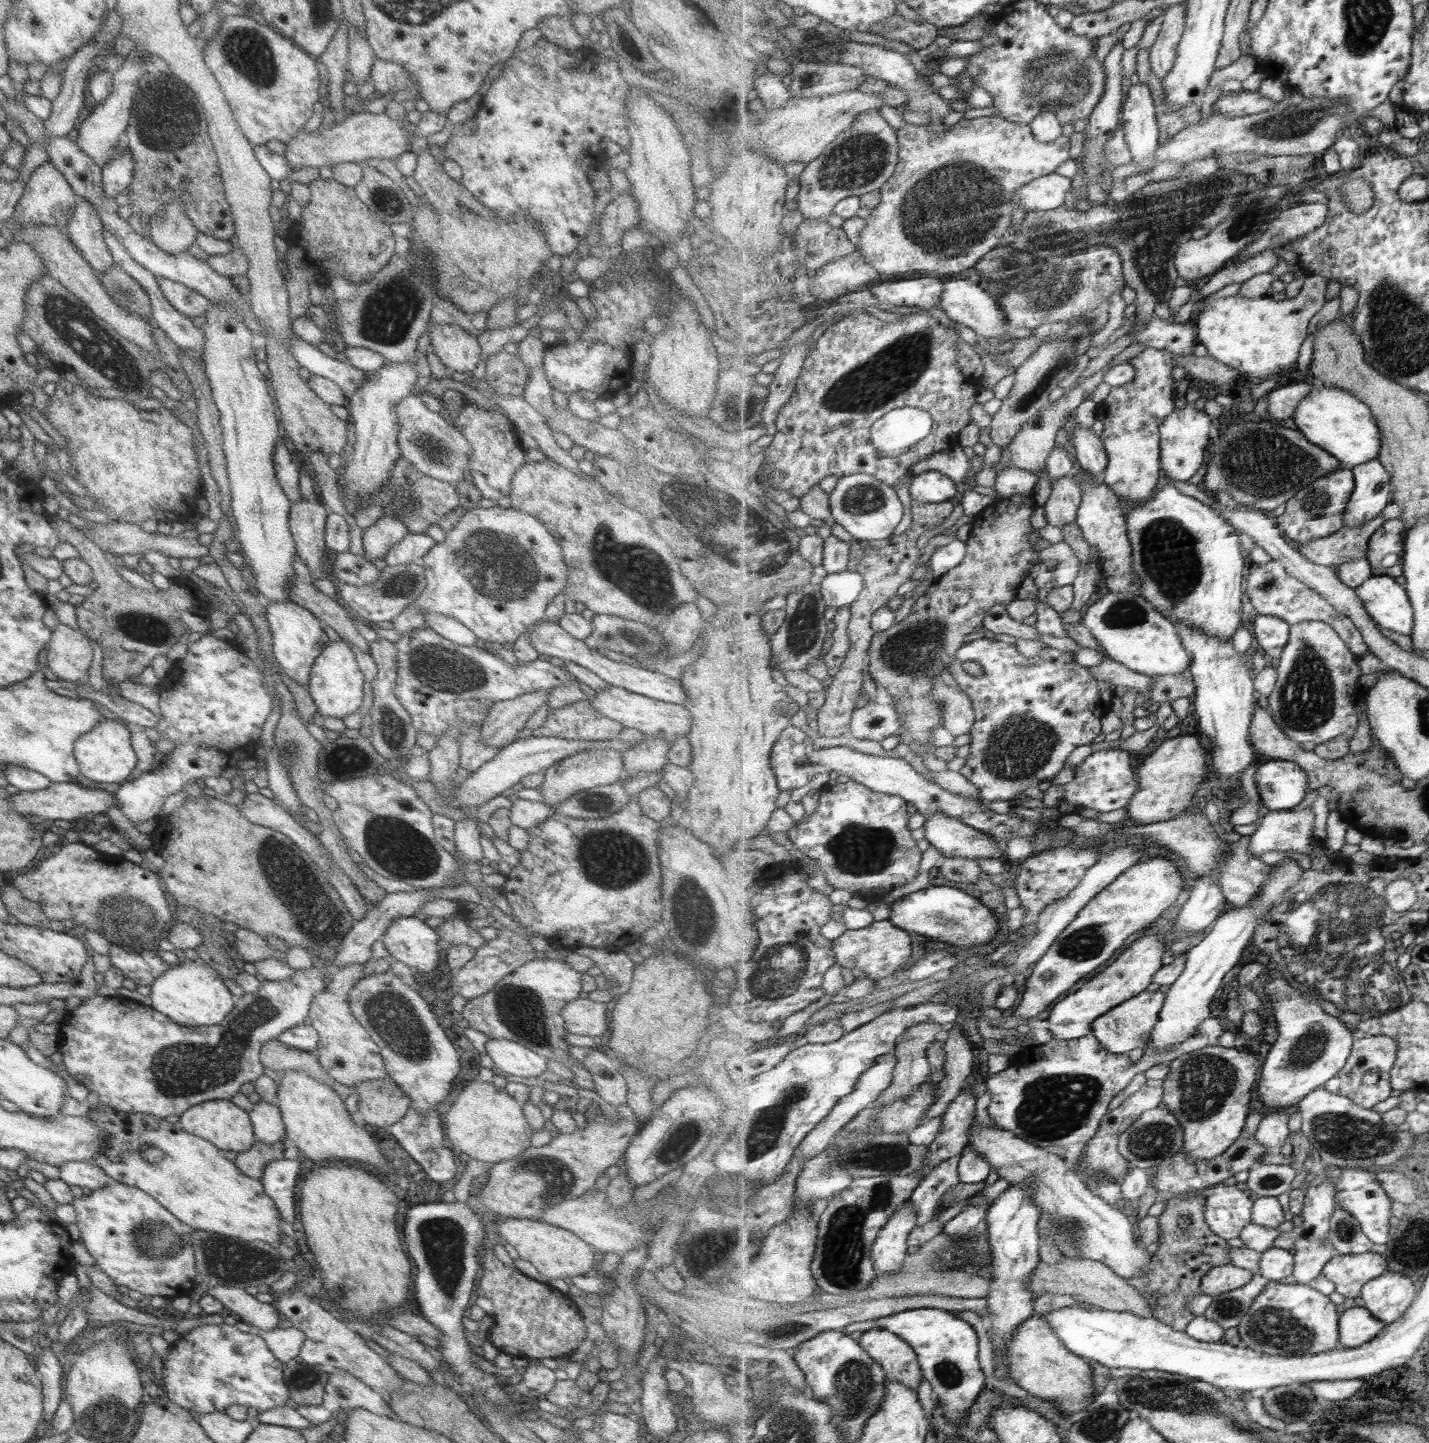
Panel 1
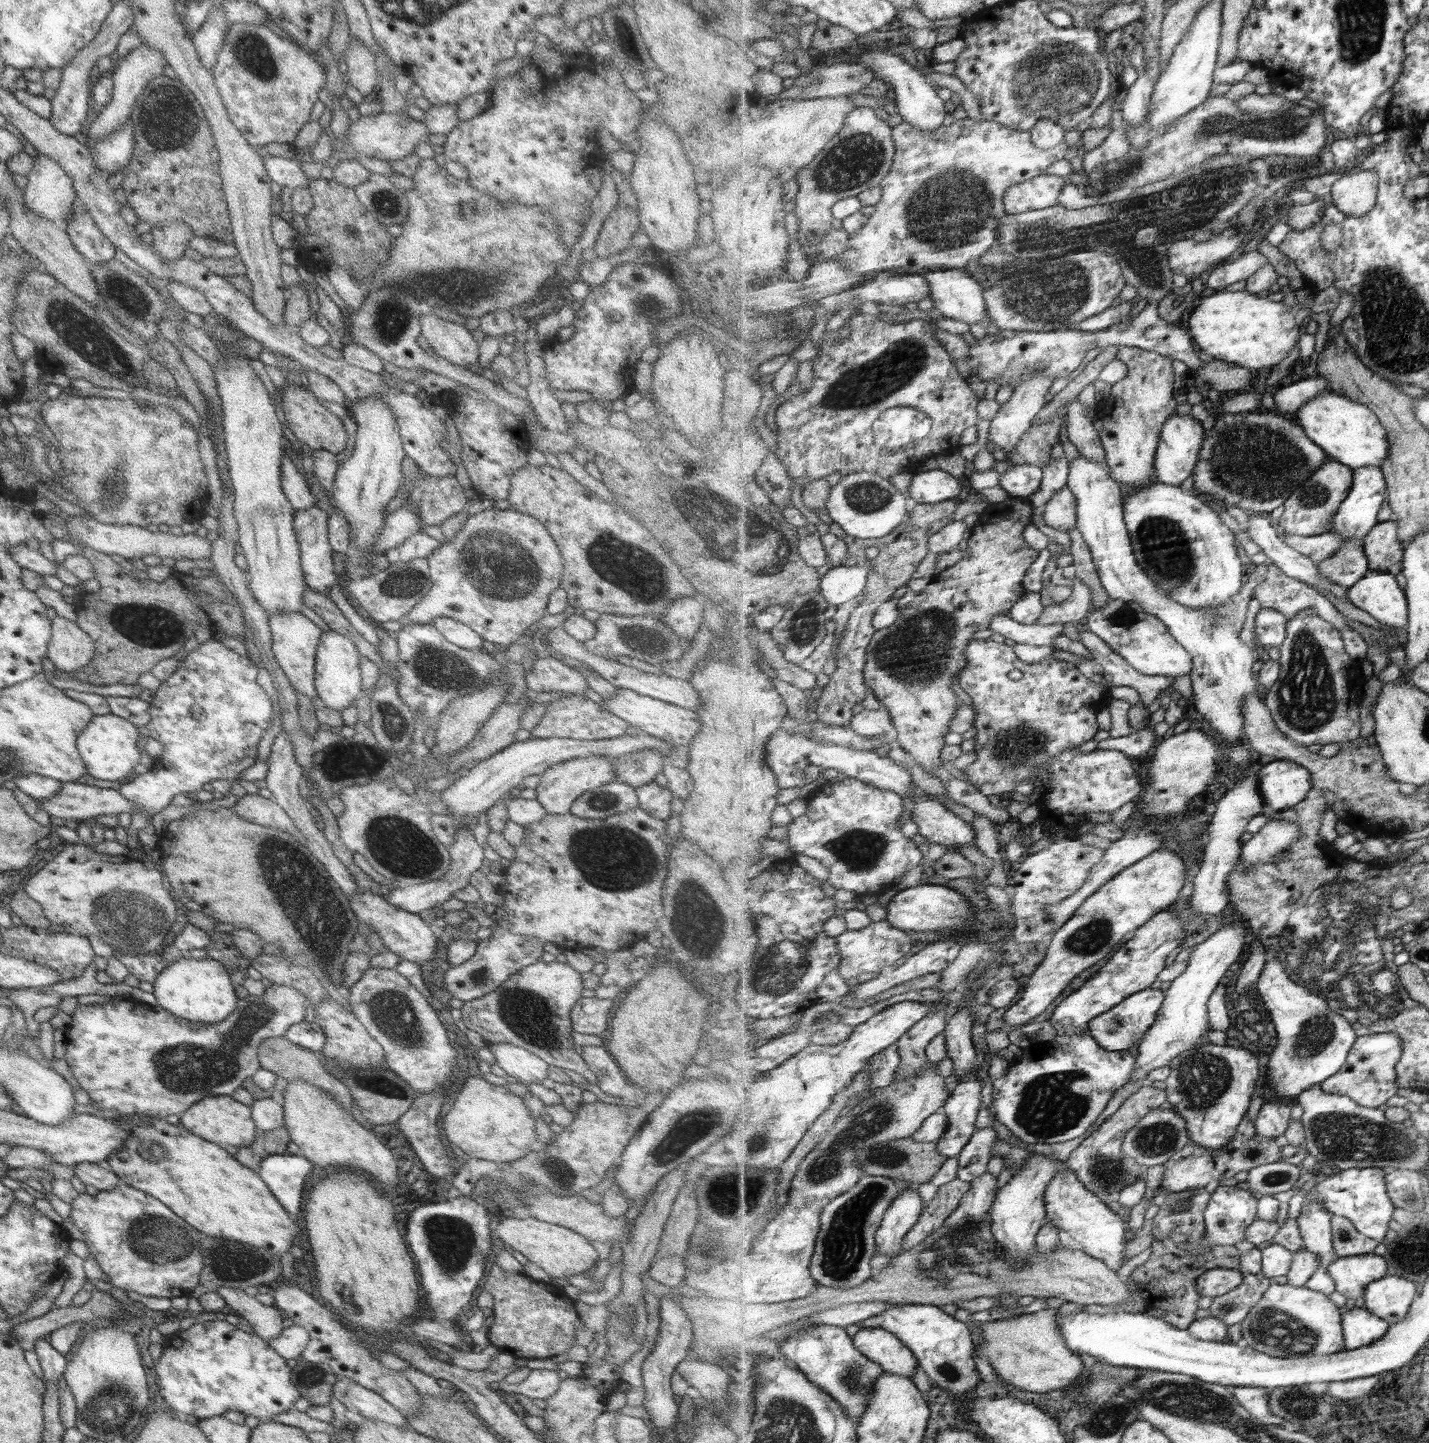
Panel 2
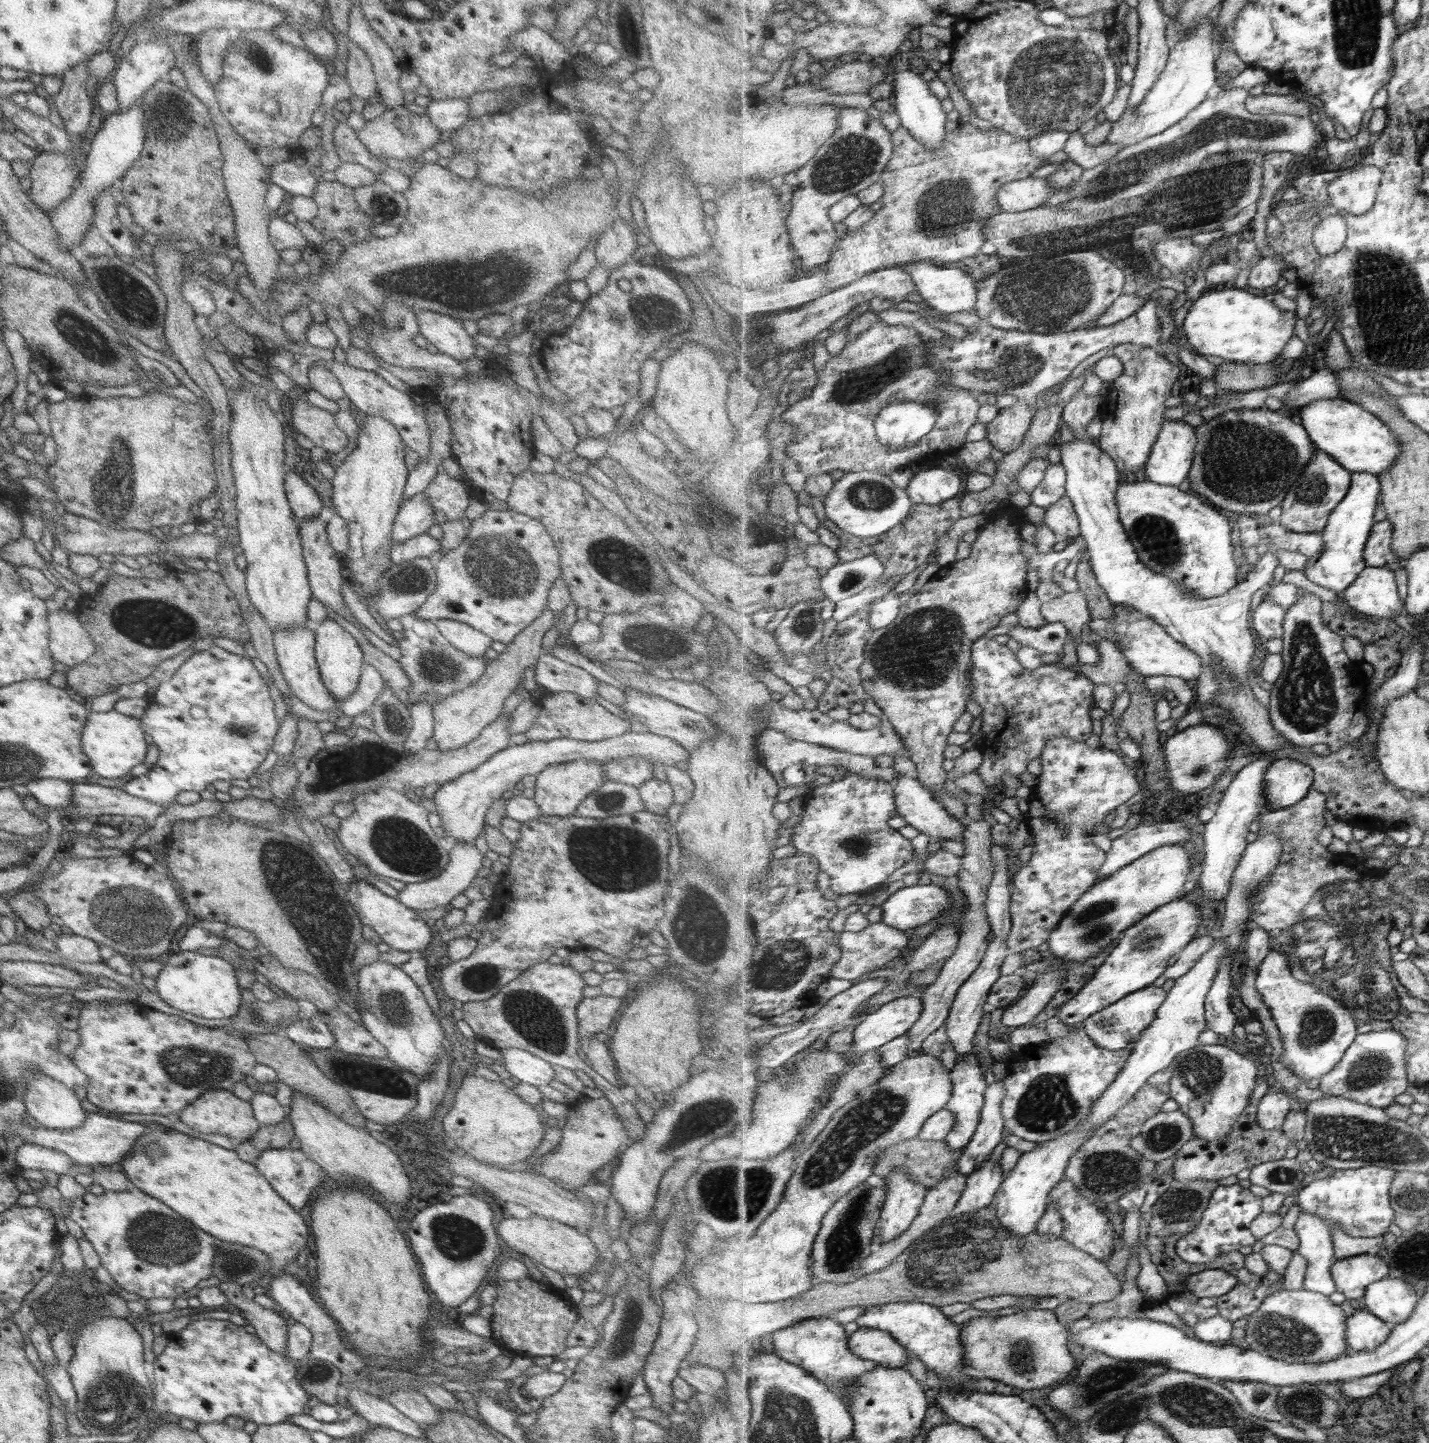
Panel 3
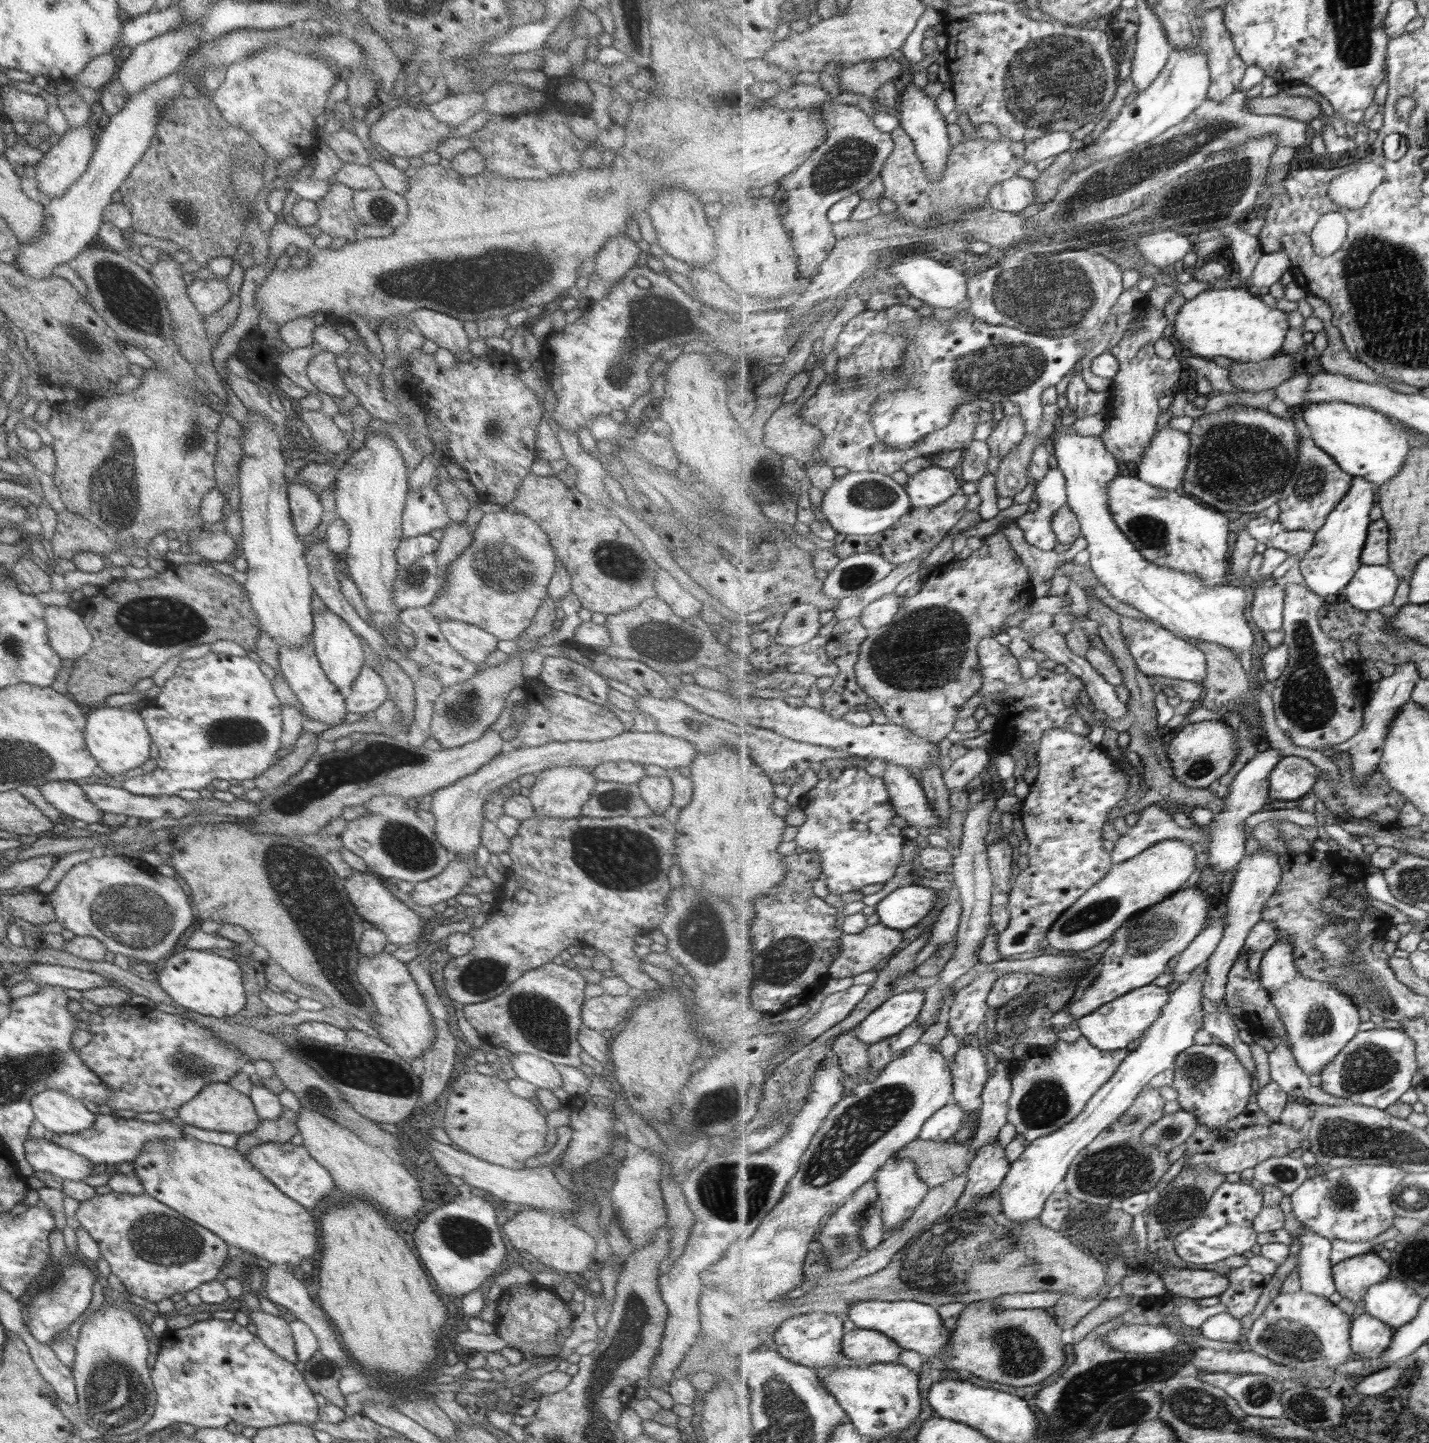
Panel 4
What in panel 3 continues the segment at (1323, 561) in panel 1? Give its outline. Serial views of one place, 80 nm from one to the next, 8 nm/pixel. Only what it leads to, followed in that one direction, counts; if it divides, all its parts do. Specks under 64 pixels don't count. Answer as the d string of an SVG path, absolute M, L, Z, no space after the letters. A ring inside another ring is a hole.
M1258 519L1258 528L1264 538L1268 538L1283 550L1304 554L1311 558L1324 549L1322 533L1296 533L1271 520Z

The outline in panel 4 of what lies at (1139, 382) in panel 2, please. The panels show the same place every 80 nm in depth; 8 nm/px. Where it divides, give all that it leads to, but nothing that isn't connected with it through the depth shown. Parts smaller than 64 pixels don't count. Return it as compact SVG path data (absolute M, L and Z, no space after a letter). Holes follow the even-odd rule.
M1147 305L1140 310L1144 317L1142 327L1132 333L1127 331L1122 339L1110 348L1120 362L1118 375L1115 376L1112 386L1108 392L1111 394L1110 406L1105 413L1106 427L1101 434L1109 452L1112 452L1118 459L1124 462L1138 462L1144 455L1145 448L1149 446L1151 439L1154 439L1157 431L1157 420L1161 414L1159 398L1175 394L1175 387L1180 385L1181 360L1176 357L1168 359L1159 358L1155 352L1155 342L1163 336L1165 328L1169 326L1169 320L1163 309Z

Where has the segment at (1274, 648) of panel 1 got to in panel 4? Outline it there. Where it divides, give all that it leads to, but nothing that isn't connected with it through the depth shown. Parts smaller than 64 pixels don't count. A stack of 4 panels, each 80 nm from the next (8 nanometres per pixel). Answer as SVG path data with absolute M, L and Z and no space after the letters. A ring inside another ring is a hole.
M1259 584L1254 589L1250 614L1263 633L1283 628L1285 597L1284 587L1276 584L1272 587Z

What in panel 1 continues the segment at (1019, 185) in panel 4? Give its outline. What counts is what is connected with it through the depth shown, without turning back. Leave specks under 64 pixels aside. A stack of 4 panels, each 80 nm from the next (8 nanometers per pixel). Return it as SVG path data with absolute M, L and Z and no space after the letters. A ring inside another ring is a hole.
M1049 174L1049 176L1043 176L1039 179L1033 180L1026 187L1021 188L1017 194L1015 194L1015 202L1013 203L1013 209L1023 208L1023 211L1037 211L1037 210L1055 210L1055 208L1061 208L1065 204L1065 196L1067 192L1072 191L1072 180L1061 176L1061 174Z

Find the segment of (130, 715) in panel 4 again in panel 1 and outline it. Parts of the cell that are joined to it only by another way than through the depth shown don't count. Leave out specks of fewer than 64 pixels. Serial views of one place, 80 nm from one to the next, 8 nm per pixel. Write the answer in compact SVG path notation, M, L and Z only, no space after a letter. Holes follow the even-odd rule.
M103 718L90 731L79 735L72 746L79 774L93 782L105 782L105 784L124 782L136 763L135 754L129 744L129 732L123 723Z

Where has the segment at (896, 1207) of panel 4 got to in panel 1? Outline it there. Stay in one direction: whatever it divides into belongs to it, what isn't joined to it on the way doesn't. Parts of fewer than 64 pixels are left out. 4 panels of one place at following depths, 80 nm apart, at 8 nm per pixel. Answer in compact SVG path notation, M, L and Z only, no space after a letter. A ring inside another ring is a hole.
M911 1199L890 1216L872 1249L872 1259L883 1274L897 1272L903 1266L909 1236L917 1225L918 1214Z

